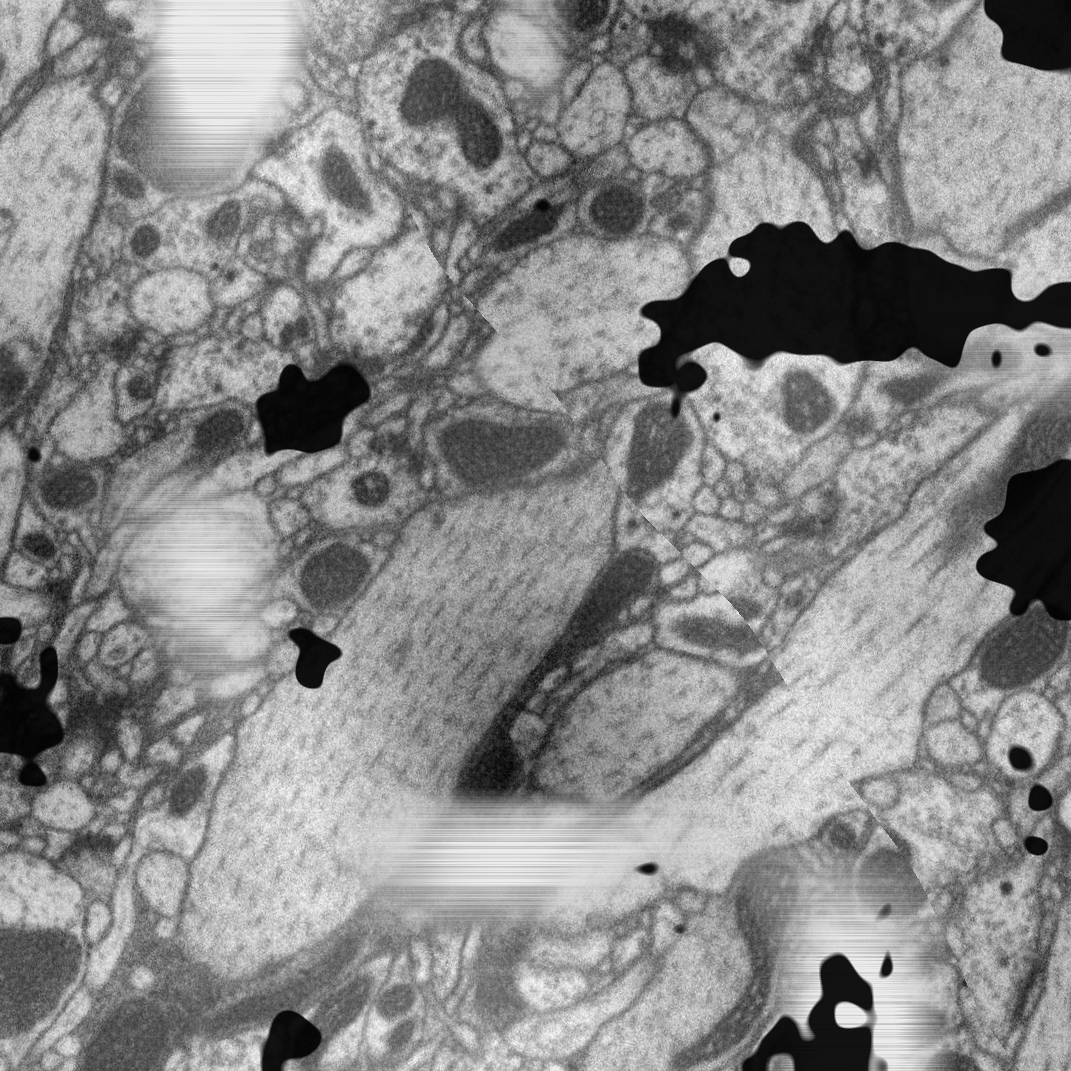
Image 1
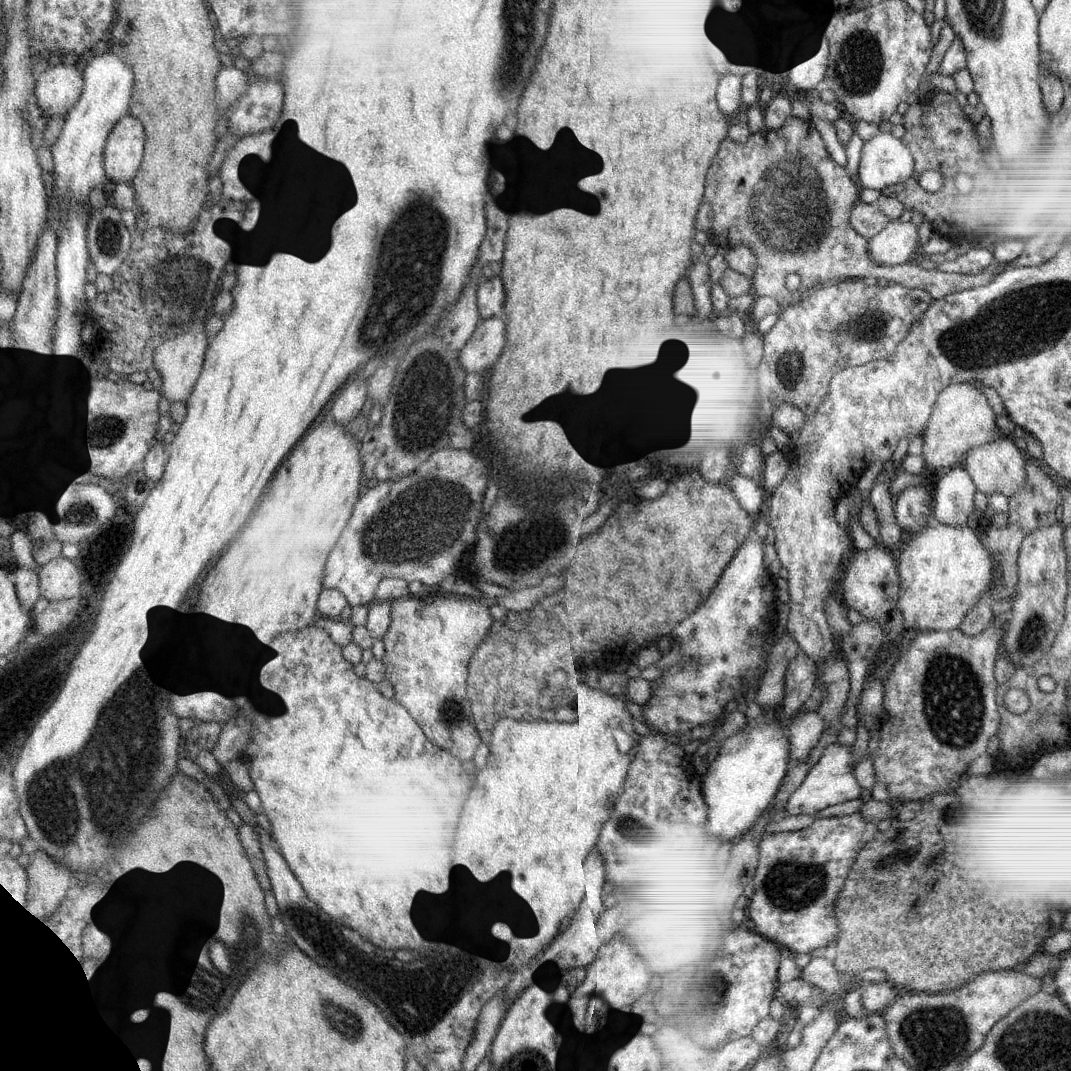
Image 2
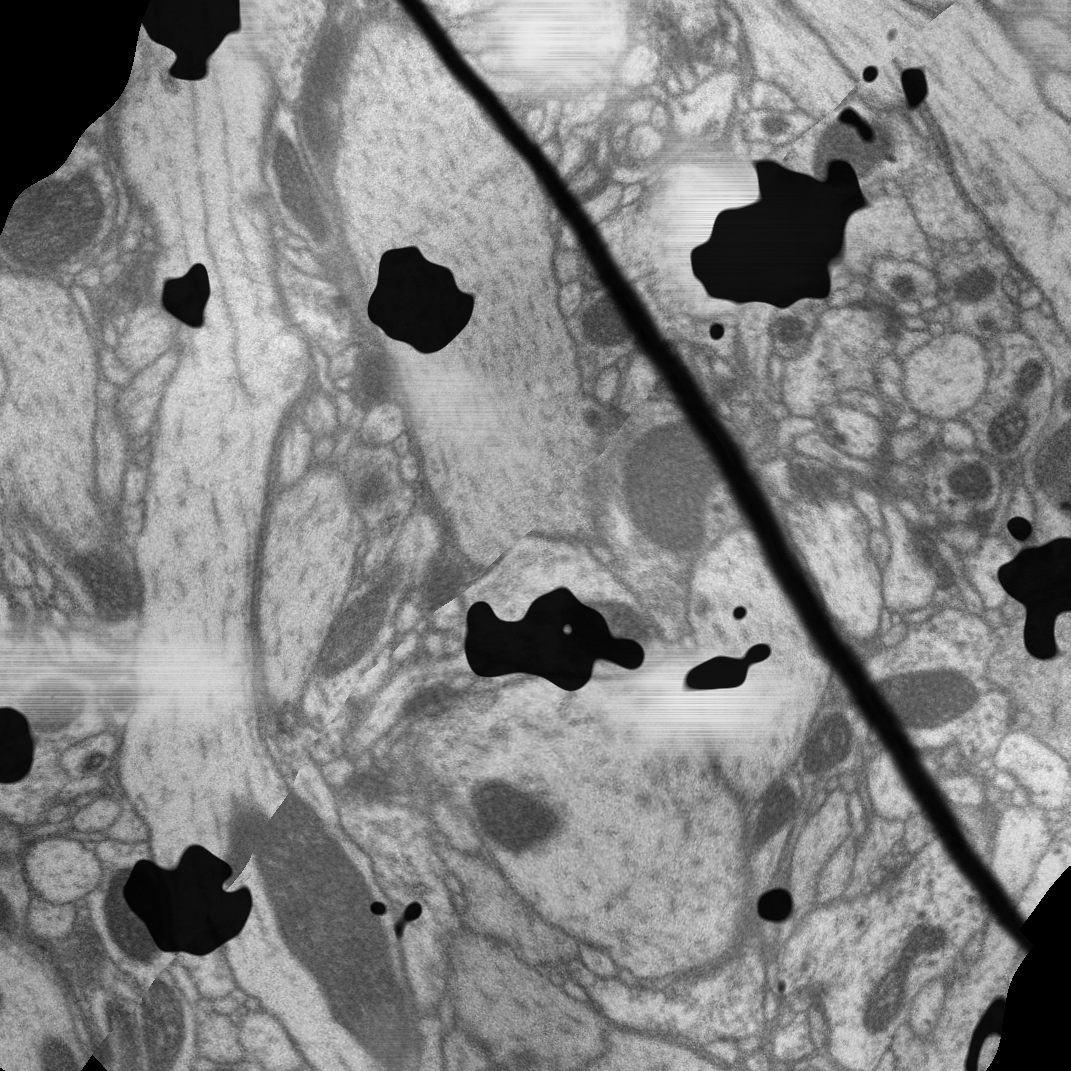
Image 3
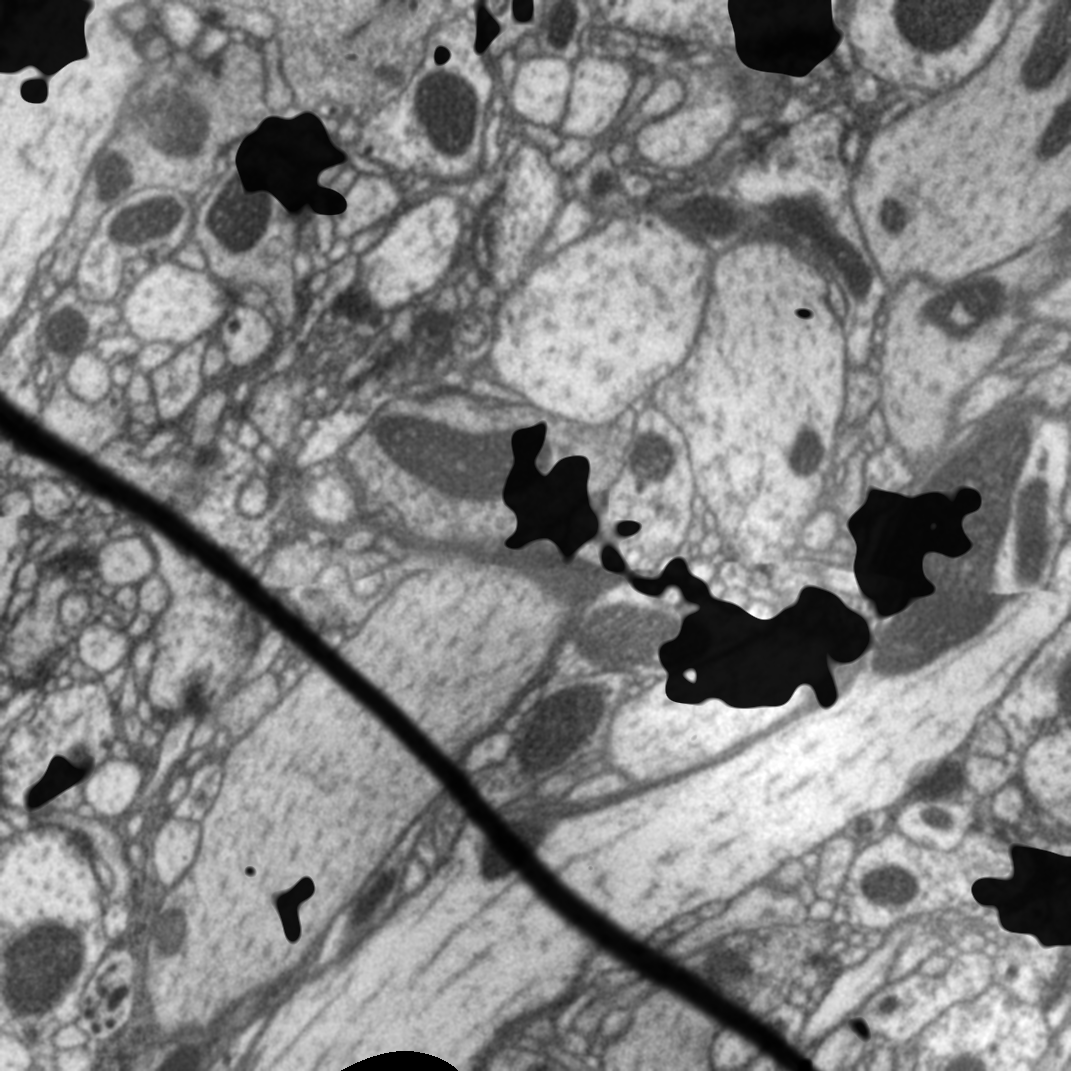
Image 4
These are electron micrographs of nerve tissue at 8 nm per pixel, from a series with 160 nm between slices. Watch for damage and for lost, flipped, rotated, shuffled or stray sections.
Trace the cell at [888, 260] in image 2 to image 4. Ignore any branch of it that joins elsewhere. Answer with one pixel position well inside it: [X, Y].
[131, 561]

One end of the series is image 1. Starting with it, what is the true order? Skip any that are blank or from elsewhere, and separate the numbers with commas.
1, 3, 4, 2

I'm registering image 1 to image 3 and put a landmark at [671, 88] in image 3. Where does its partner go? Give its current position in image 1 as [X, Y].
[64, 650]

